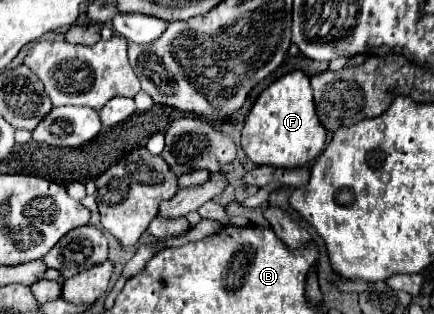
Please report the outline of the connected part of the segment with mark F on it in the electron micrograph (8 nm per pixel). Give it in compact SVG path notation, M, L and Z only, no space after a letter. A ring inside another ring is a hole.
M302 70L288 72L272 86L268 86L252 106L250 114L244 120L242 130L242 148L246 156L262 166L276 166L276 168L298 168L314 162L318 154L324 150L326 144L326 128L320 124L314 100L310 78Z

